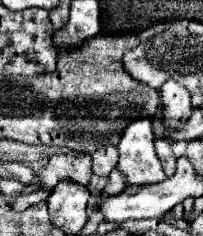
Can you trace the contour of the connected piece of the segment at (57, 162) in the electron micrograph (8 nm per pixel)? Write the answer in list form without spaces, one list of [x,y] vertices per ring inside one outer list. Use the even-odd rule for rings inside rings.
[[[58,155],[56,159],[48,159],[48,165],[38,173],[38,187],[52,191],[60,181],[72,181],[78,185],[88,185],[92,177],[90,167],[90,155],[84,155],[82,159]]]

